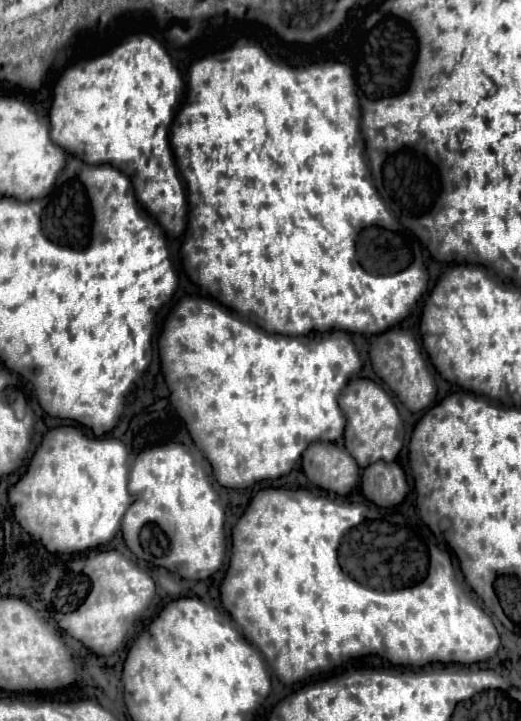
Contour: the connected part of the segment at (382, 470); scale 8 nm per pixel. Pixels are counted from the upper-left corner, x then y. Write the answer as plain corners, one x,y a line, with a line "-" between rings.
380,460
362,472
362,492
376,506
392,508
406,498
406,476
396,462
384,464

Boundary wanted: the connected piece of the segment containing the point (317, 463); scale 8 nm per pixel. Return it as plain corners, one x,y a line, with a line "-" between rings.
312,444
302,456
308,480
328,492
346,496
360,480
360,468
342,444

